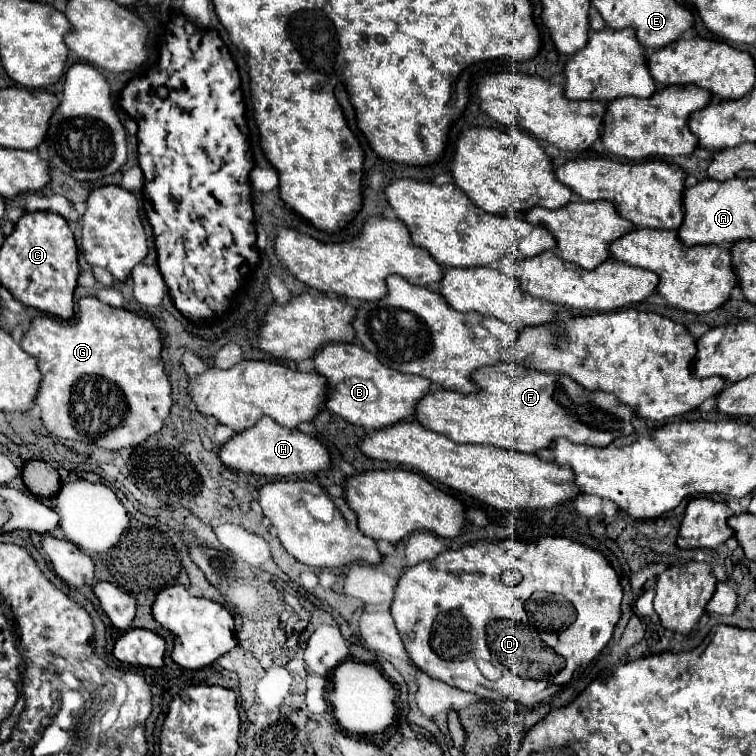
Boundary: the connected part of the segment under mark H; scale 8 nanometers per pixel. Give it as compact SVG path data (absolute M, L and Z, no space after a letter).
M268 416L258 420L256 426L232 436L232 440L220 448L220 458L232 470L262 476L294 476L302 472L322 472L330 468L330 452L324 444L296 428L284 428L276 424Z

